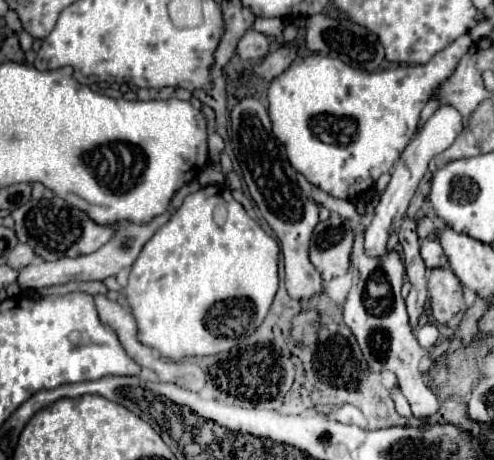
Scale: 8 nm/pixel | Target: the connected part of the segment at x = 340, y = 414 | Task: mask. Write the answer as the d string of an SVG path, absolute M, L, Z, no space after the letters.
M352 404L340 406L340 408L334 412L334 418L336 418L338 422L344 422L344 424L356 424L356 426L360 426L360 428L366 428L366 418L364 418L364 414L362 414L358 408L354 408Z

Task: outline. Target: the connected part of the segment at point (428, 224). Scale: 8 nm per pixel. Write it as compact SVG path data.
M430 218L418 220L418 236L420 236L422 240L432 238L432 236L436 238L436 236L438 236L438 226L436 226L436 222L430 220Z

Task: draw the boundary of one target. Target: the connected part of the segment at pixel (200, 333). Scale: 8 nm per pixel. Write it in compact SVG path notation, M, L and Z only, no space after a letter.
M226 184L206 186L186 196L182 208L148 240L130 270L124 294L138 324L138 340L168 360L214 356L238 346L264 322L279 288L278 242L228 196L232 194Z

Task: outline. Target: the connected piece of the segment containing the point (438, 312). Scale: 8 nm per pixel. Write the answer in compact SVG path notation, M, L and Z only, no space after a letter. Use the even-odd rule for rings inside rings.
M449 265L430 270L428 292L430 312L440 324L448 324L456 314L464 314L468 310L464 288Z

